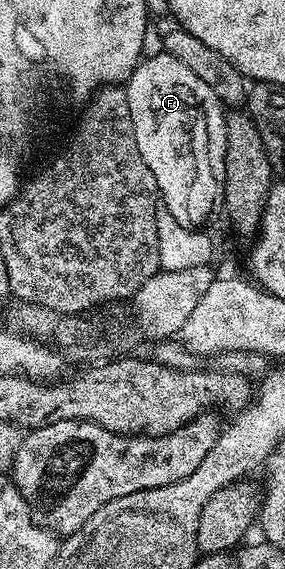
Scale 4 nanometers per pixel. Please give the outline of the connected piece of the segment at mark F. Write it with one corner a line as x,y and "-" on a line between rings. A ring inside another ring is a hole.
166,51
143,57
139,66
133,71
131,78
125,82
129,99
129,115
133,119
133,131
137,139
137,151
141,151
141,159
145,159
145,167
153,171
153,179
157,179
162,208
177,219
187,229
203,227
211,217
211,212
220,208
225,183
225,127
227,113
219,96
185,63
173,59

